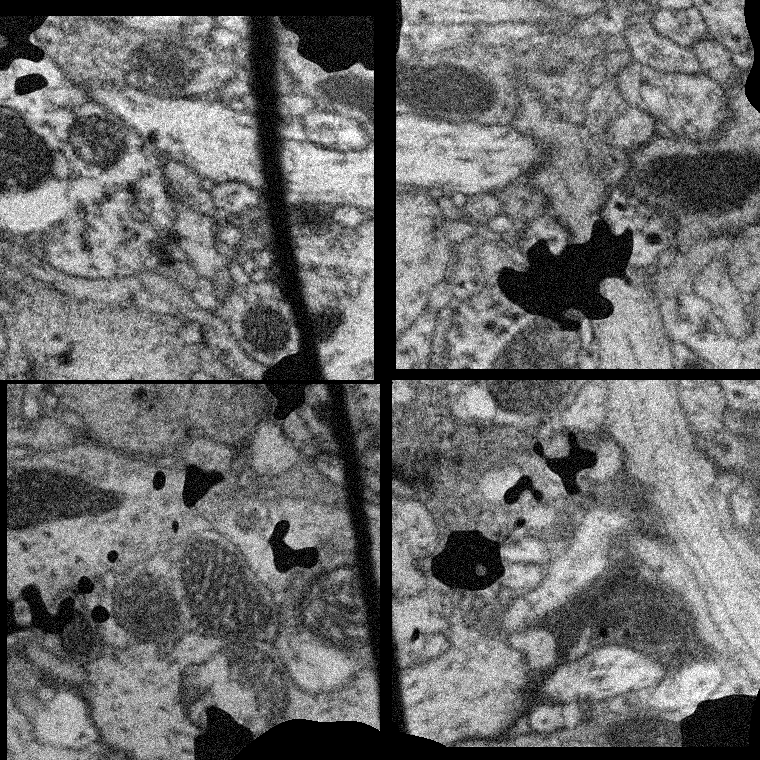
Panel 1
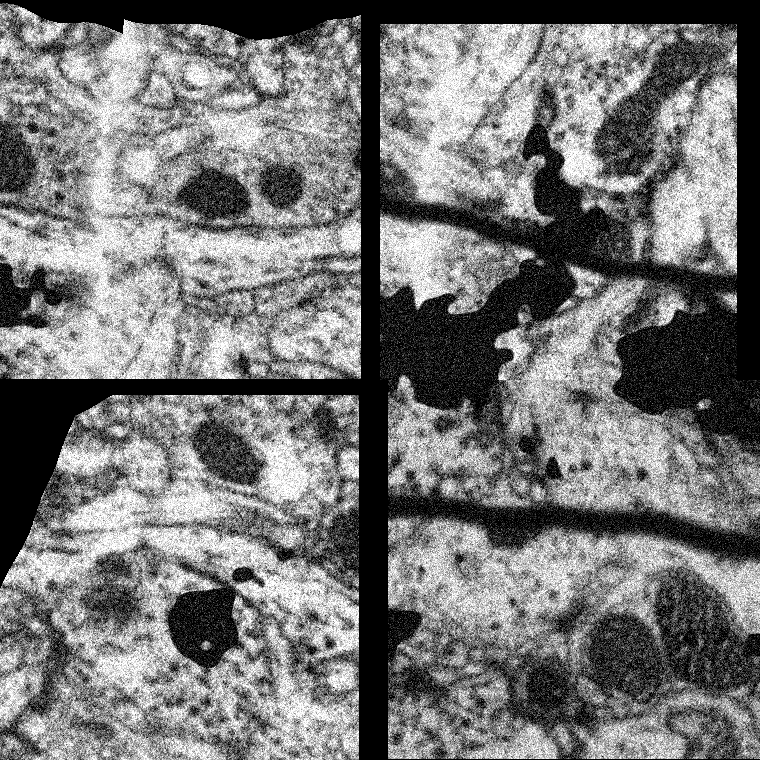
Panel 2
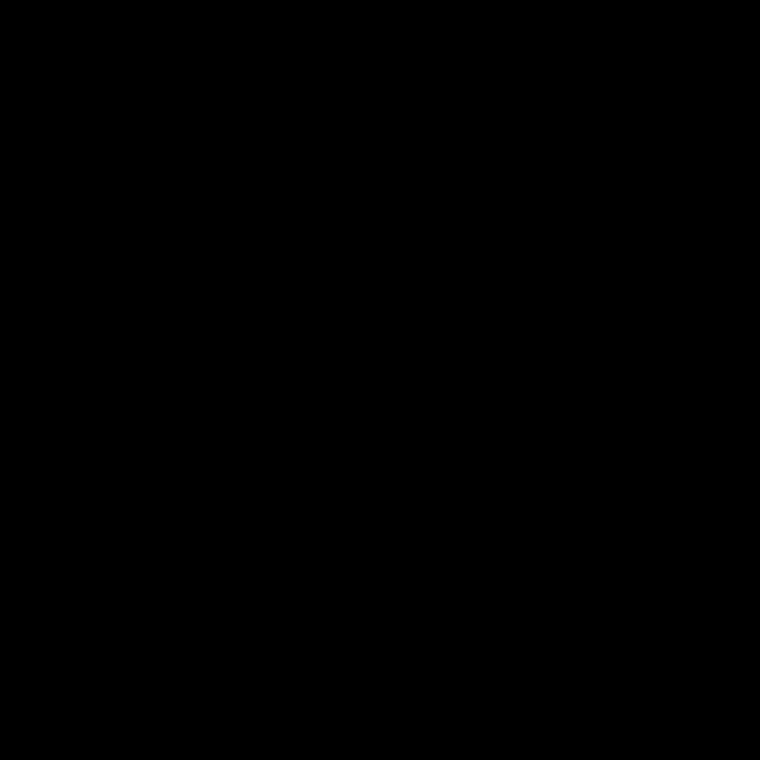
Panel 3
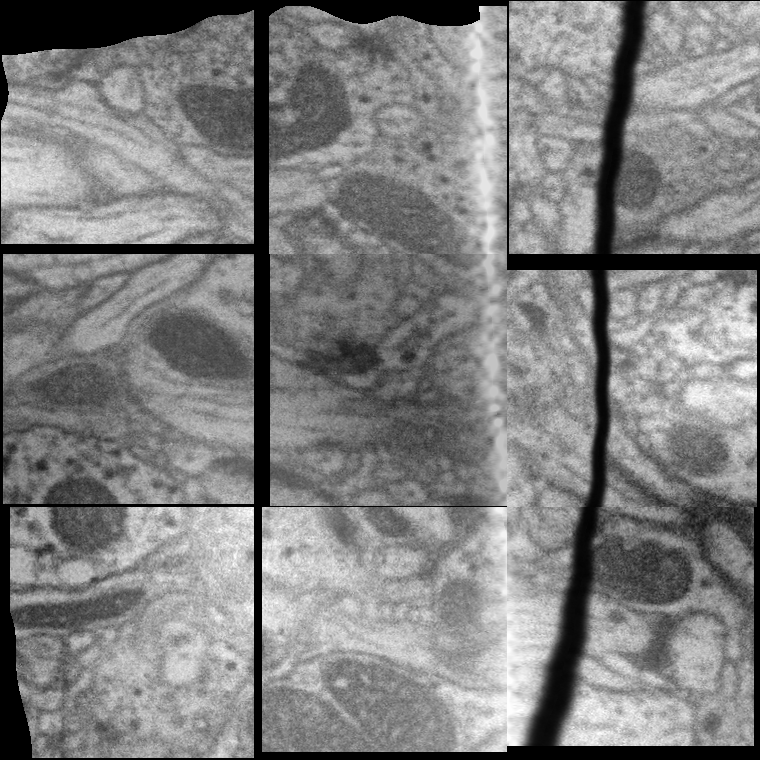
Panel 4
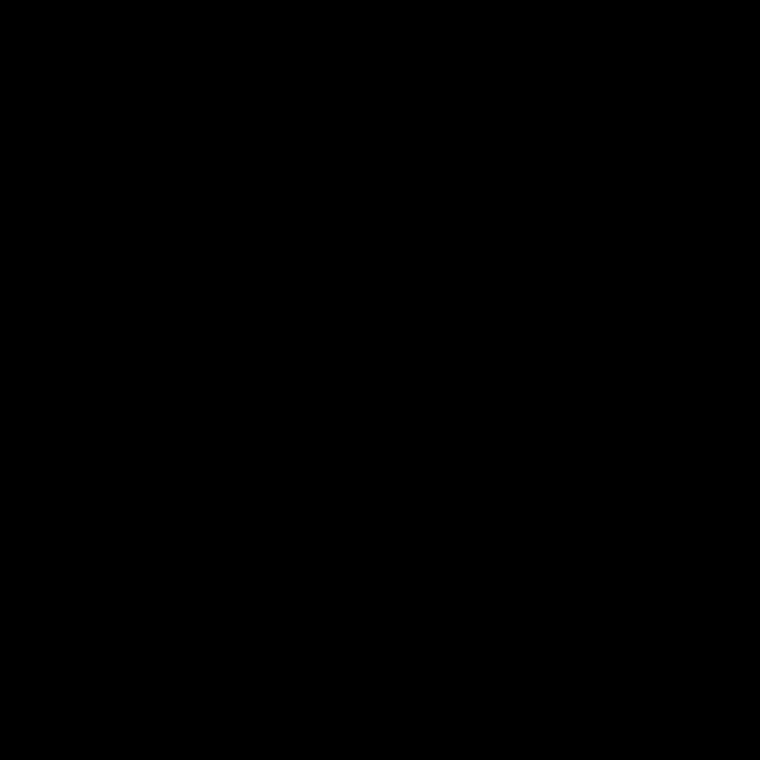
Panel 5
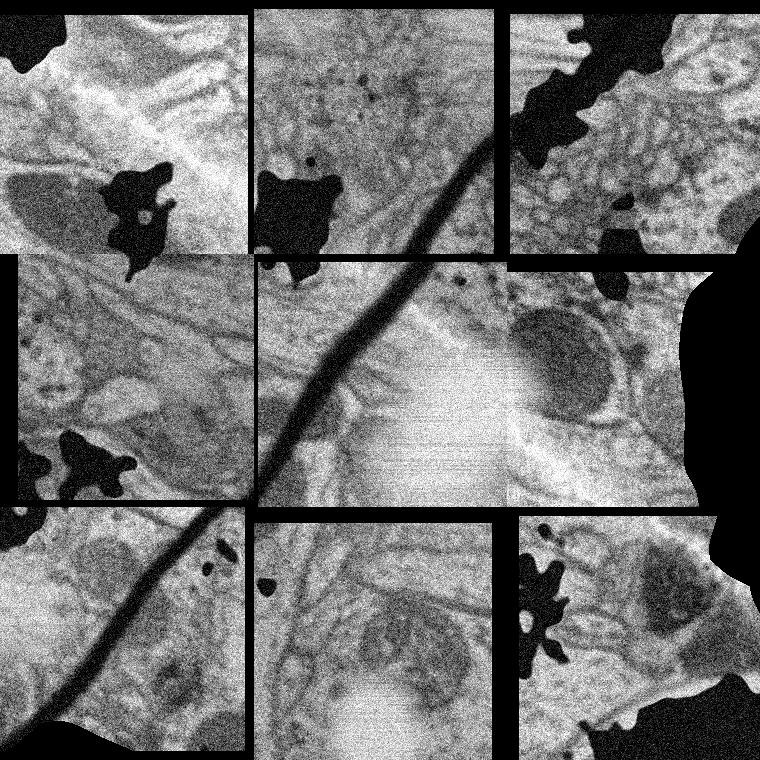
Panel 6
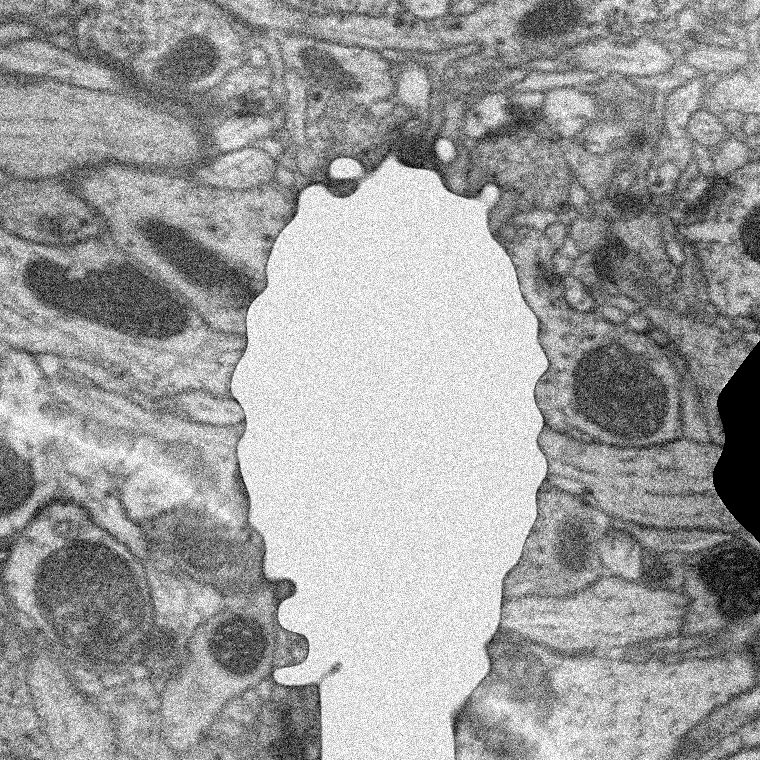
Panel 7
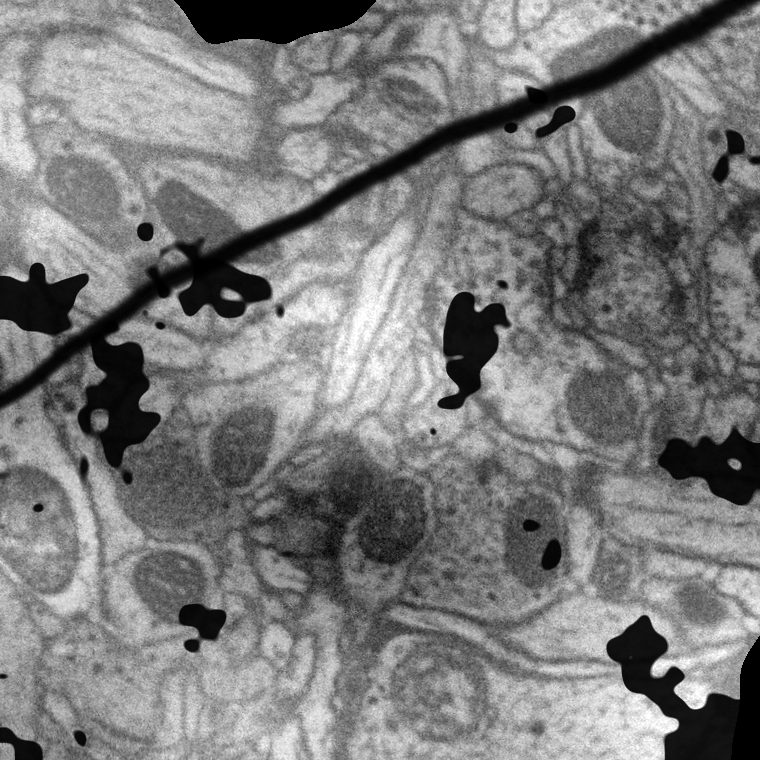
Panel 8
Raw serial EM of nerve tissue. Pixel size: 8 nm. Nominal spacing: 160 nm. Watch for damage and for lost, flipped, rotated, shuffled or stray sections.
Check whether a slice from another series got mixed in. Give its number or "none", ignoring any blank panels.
none

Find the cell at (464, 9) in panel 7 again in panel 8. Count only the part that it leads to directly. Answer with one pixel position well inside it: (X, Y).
(535, 5)

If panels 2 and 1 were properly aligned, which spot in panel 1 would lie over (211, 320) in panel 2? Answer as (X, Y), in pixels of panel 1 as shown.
(479, 219)

